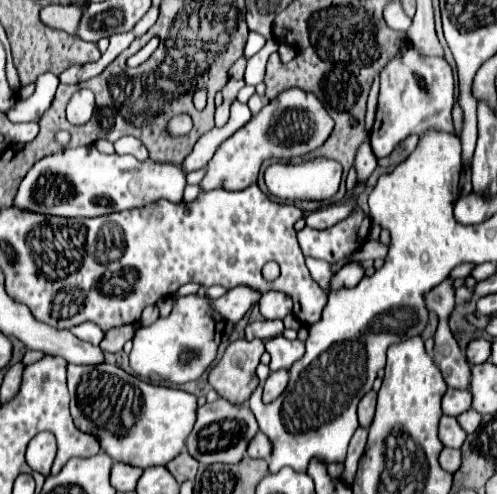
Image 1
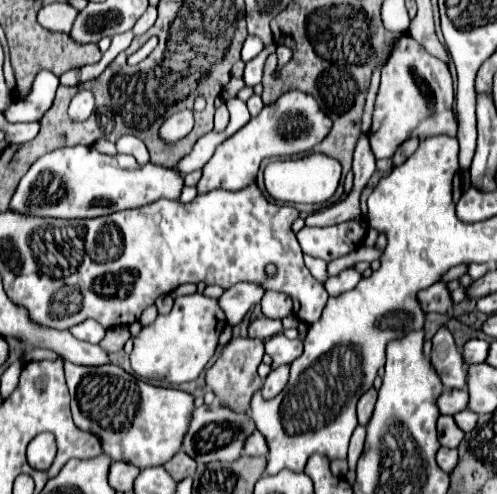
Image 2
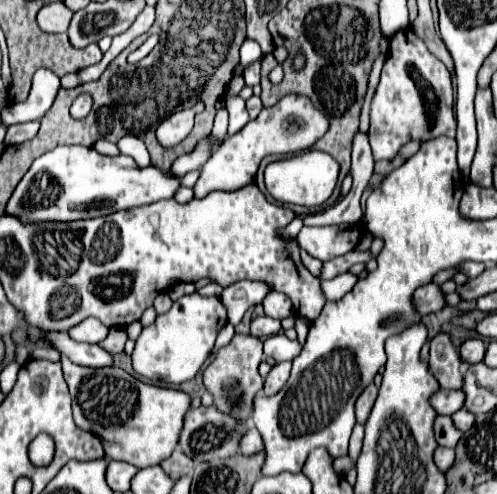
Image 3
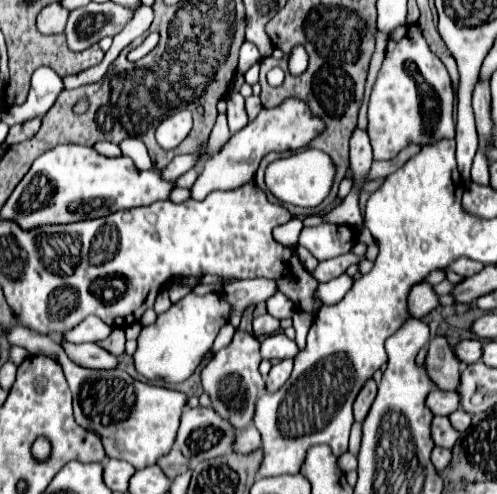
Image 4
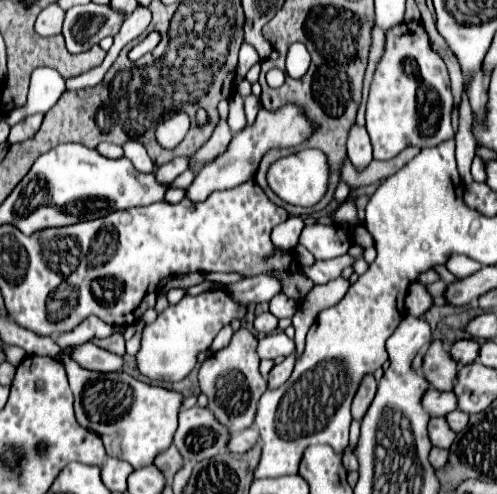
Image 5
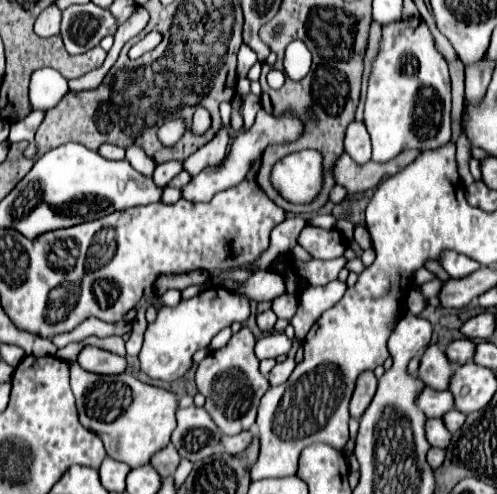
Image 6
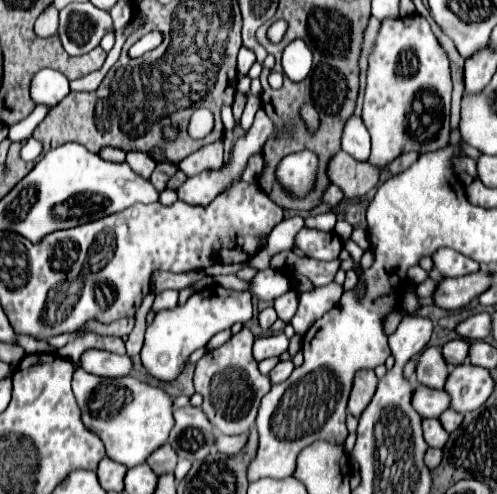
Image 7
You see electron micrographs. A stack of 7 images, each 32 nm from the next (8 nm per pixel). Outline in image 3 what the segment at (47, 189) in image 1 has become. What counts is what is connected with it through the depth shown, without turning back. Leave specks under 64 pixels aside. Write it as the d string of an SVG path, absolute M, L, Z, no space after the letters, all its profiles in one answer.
M58 146L42 154L16 186L6 212L22 220L84 220L108 216L116 210L130 210L172 198L180 188L180 178L156 166L140 168L130 156L104 156L86 146Z

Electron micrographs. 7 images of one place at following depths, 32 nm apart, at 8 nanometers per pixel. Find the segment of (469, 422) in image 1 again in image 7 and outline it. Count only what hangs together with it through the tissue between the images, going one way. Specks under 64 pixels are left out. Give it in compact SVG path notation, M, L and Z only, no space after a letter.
M446 410L442 416L440 416L440 422L442 422L442 426L448 430L448 432L454 432L460 424L462 424L462 420L464 420L464 416L460 414L460 412L456 412L456 410Z

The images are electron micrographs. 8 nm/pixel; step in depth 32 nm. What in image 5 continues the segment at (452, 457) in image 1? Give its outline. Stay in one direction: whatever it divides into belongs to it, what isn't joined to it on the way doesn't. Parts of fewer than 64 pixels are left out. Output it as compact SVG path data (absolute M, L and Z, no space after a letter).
M432 448L430 452L430 464L438 470L438 468L444 468L448 462L448 450L444 448Z

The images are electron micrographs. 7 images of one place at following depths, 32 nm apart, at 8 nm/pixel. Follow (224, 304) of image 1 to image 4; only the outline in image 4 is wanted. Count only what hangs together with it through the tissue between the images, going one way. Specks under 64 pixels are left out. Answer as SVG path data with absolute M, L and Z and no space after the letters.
M264 278L230 282L222 292L230 304L230 324L234 328L239 326L244 310L252 304L264 302L268 296L272 296L272 292L276 292L276 284L272 284L272 280L264 280Z

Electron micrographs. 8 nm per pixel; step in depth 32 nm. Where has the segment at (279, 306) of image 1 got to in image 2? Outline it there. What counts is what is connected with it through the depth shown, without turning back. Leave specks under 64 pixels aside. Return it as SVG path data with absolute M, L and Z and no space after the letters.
M266 292L262 298L262 314L266 318L286 318L292 314L292 300L282 292Z

